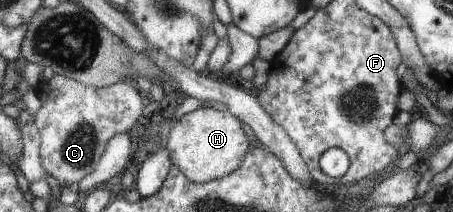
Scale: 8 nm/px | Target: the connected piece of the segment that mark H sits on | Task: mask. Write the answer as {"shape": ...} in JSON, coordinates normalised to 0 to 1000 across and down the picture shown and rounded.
{"shape":[[[442,505],[419,538],[402,547],[382,604],[369,608],[366,708],[377,783],[389,783],[413,849],[433,868],[492,840],[528,797],[534,745],[547,712],[547,651],[534,575],[512,547],[510,514],[486,528],[477,509]]]}

